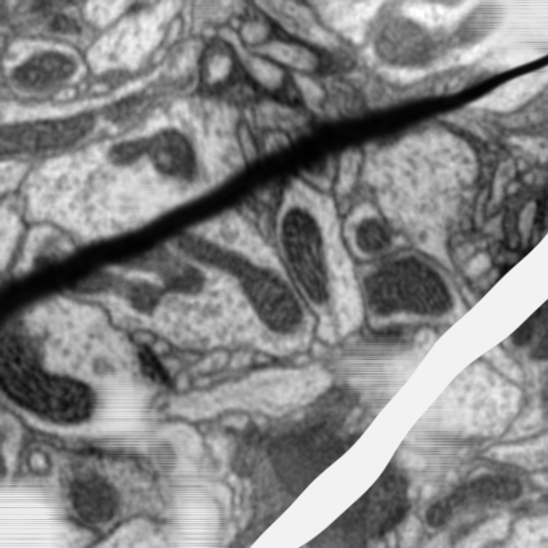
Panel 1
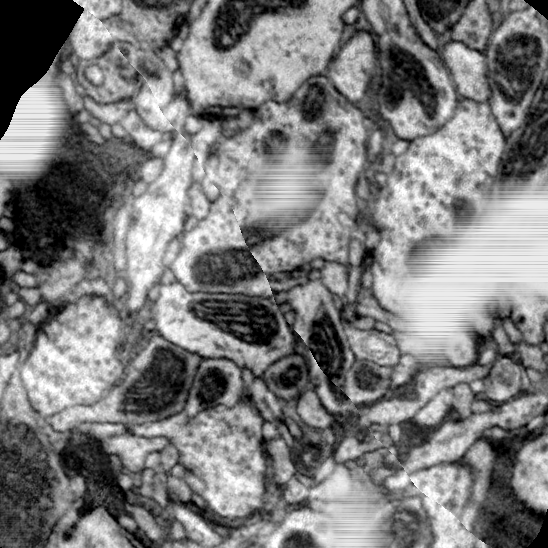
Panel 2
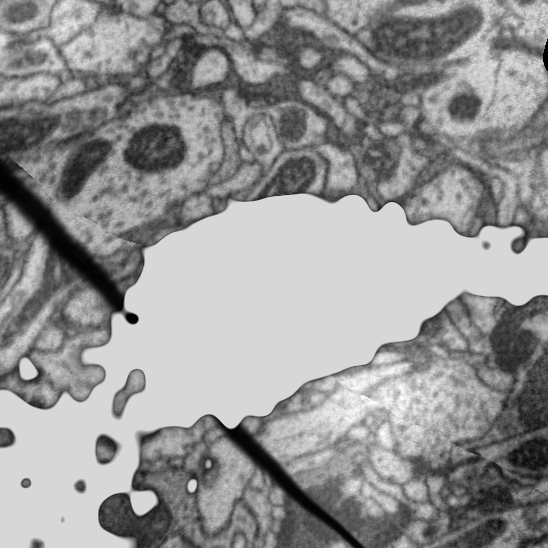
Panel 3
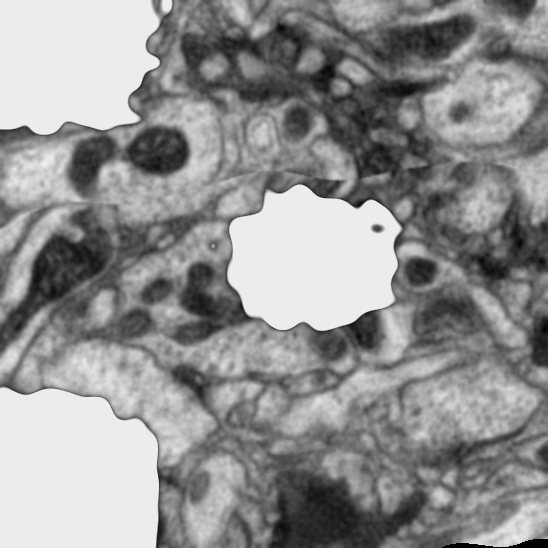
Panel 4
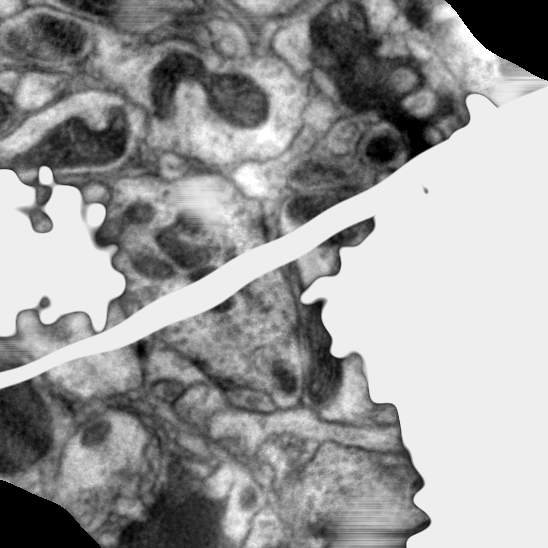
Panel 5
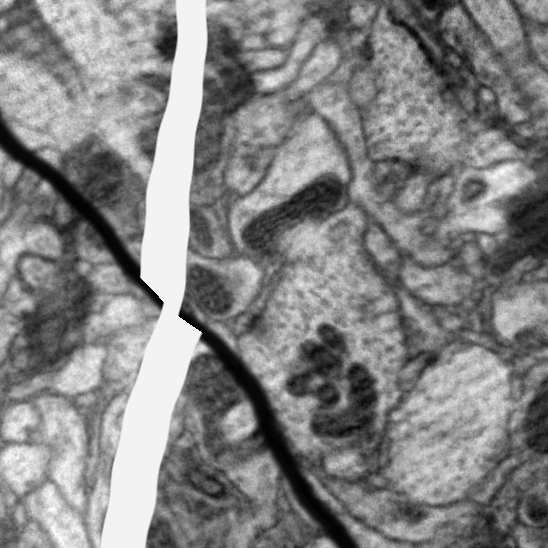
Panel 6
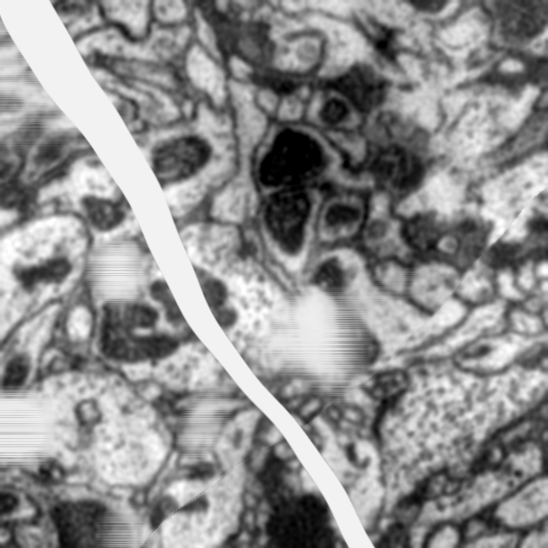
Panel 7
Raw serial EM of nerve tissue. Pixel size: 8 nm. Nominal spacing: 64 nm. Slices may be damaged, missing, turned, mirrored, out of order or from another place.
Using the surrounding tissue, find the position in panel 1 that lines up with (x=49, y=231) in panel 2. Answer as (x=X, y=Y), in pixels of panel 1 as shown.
(x=375, y=498)

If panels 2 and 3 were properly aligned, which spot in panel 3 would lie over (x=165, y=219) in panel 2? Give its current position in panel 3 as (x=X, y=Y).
(x=289, y=426)

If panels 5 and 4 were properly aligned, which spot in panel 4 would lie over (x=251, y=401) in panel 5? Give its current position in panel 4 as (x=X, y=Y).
(x=317, y=383)

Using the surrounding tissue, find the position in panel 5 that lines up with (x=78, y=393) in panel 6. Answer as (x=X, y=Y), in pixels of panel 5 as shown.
(x=280, y=26)

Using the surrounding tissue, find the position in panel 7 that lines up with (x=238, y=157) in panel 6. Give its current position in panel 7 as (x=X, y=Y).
(x=408, y=267)

